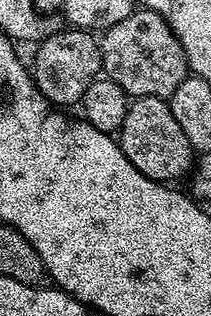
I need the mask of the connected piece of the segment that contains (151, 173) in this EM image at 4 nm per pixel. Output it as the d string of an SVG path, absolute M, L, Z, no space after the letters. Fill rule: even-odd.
M156 96L133 99L116 141L135 168L157 182L177 183L174 182L177 178L185 179L195 169L195 148L188 136L184 136L184 128L180 128L176 116L172 116L172 108L167 99Z

